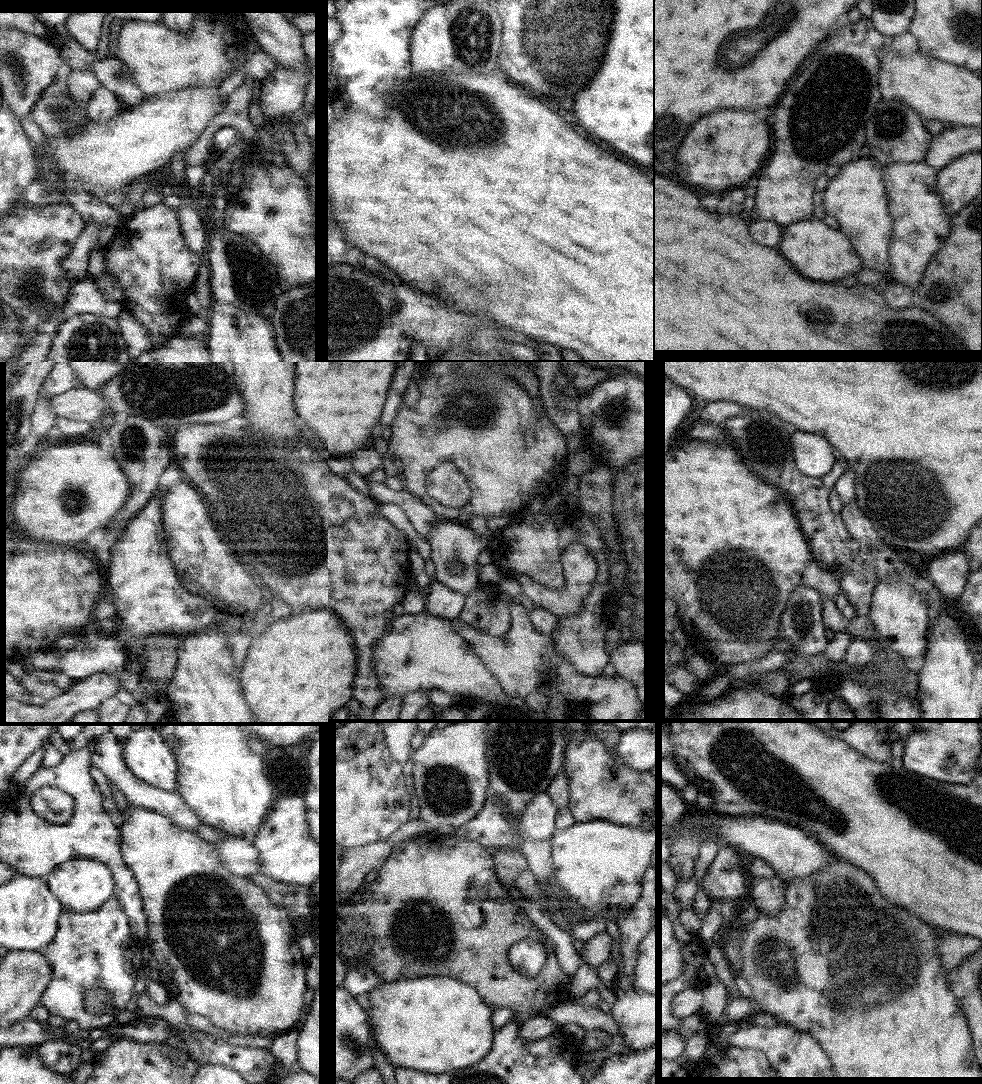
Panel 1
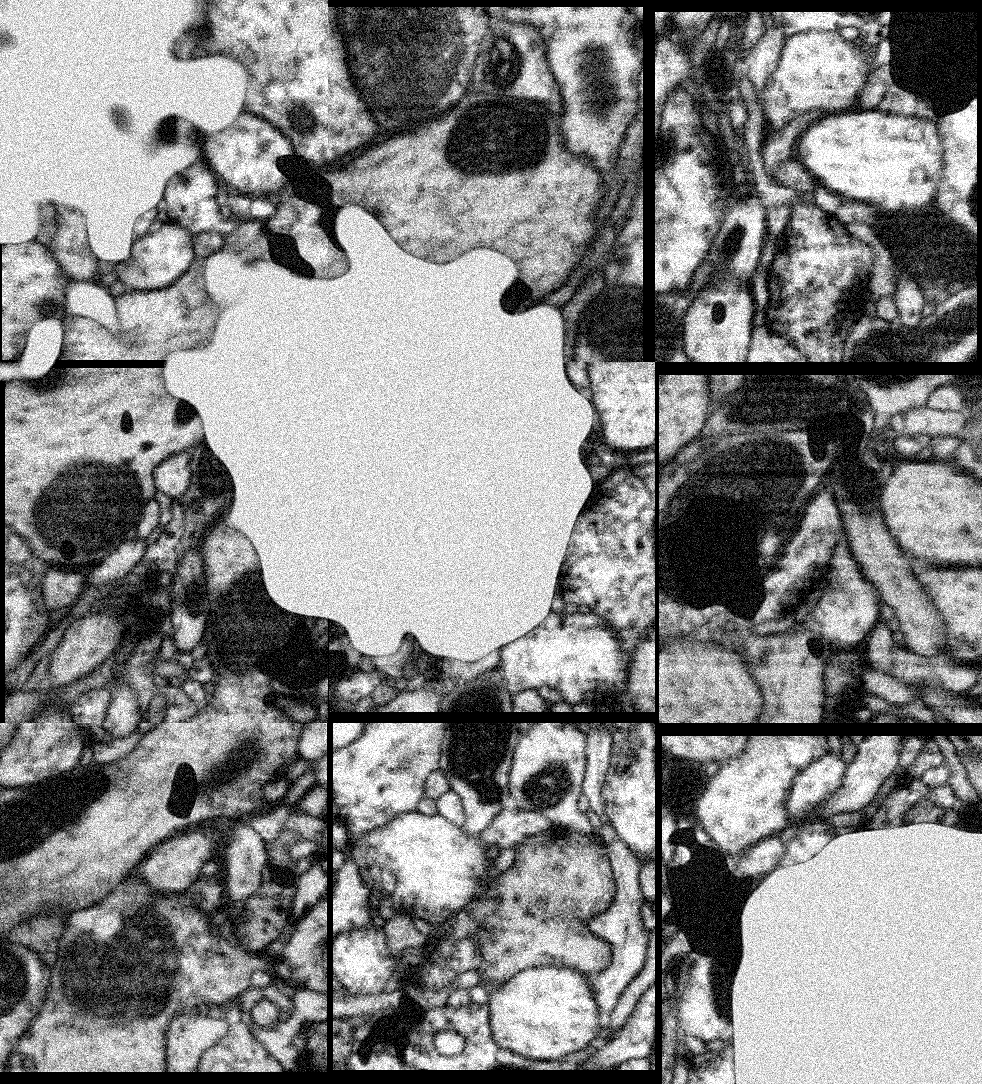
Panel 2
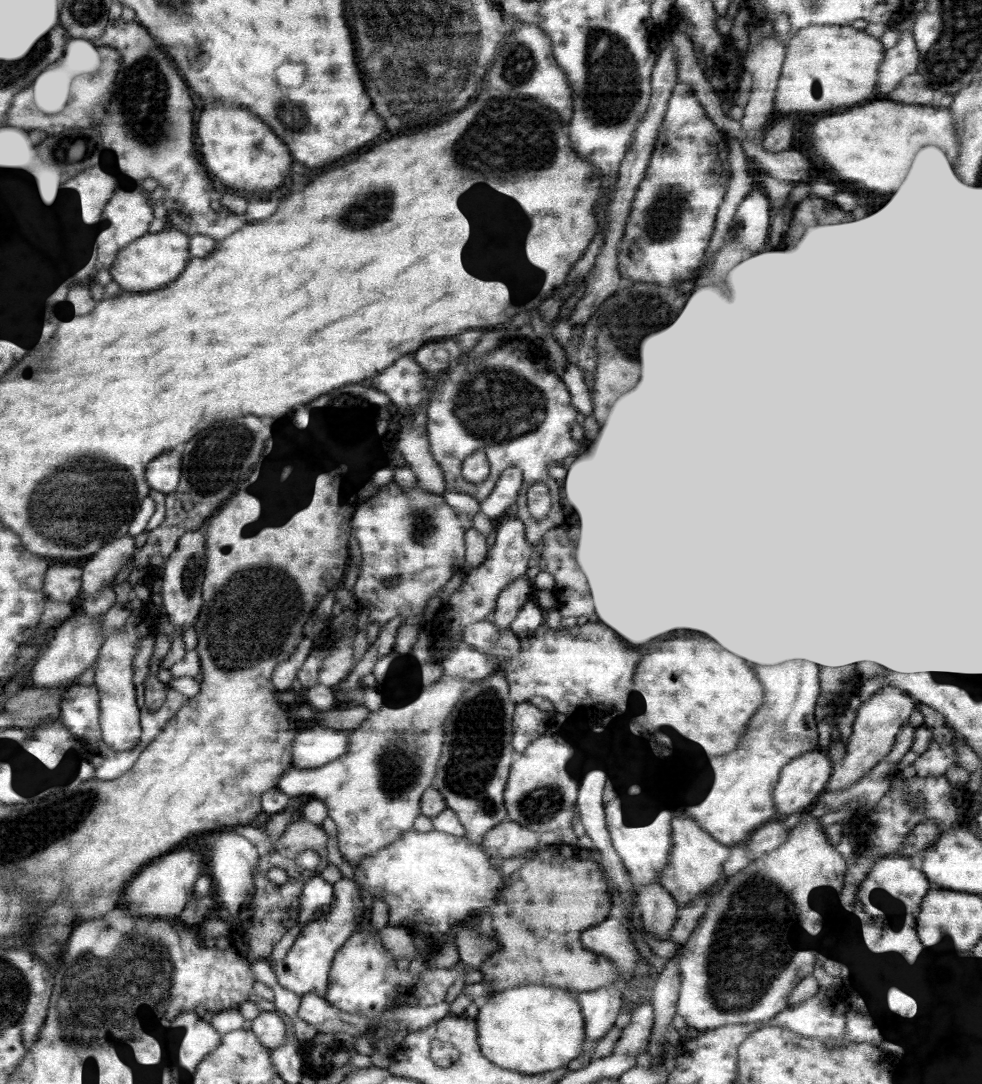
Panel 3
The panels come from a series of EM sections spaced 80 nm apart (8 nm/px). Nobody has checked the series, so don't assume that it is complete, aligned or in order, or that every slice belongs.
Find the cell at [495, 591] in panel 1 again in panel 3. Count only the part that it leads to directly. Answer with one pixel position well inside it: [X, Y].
[498, 644]

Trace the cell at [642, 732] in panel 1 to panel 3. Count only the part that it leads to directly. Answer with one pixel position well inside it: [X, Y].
[317, 745]

